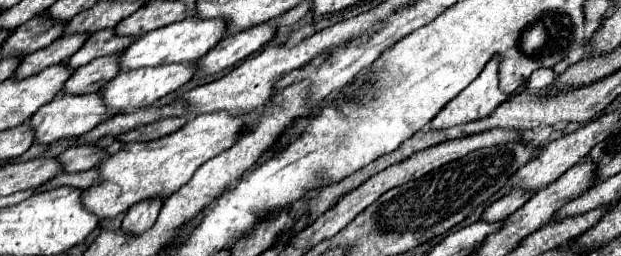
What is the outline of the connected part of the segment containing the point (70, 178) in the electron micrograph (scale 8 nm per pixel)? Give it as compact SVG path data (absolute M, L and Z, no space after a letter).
M90 169L90 171L82 171L82 173L62 173L62 175L56 175L52 181L48 181L42 189L54 189L58 185L72 185L72 187L90 187L92 181L100 181L100 173L96 169Z

